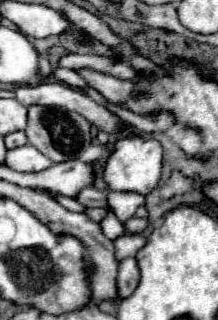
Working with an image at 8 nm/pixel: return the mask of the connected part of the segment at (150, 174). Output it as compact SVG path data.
M130 133L128 137L116 143L112 155L108 157L108 163L104 167L104 181L112 191L134 191L146 195L158 185L160 169L162 169L162 145L156 139L142 139Z

